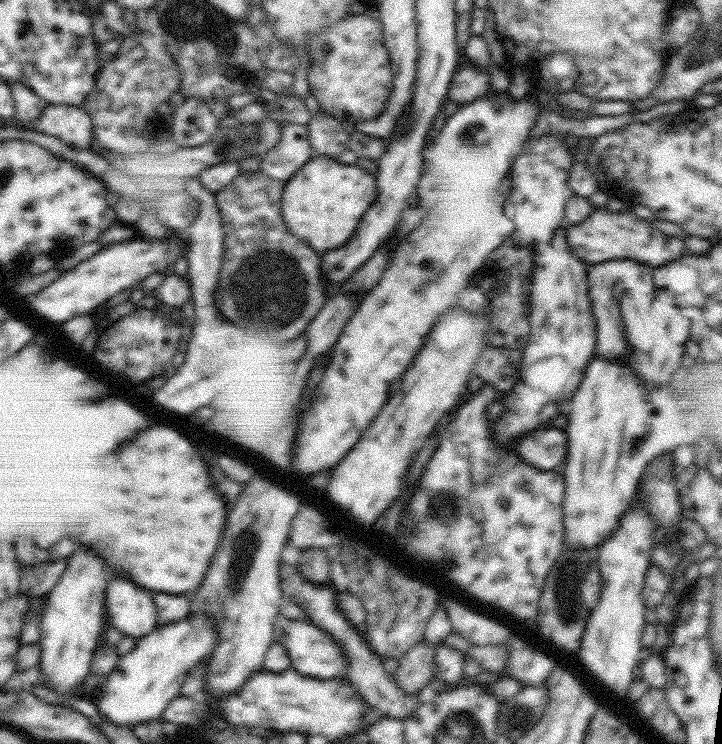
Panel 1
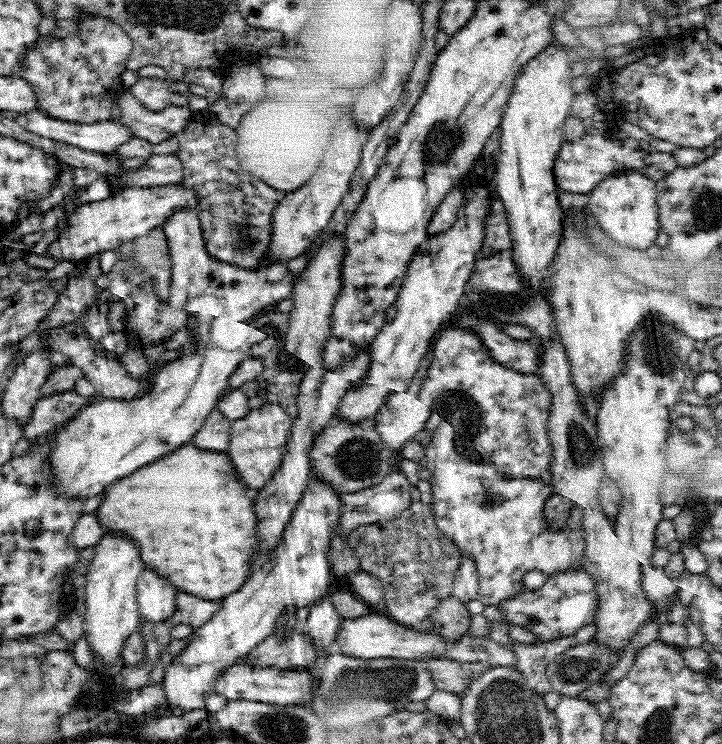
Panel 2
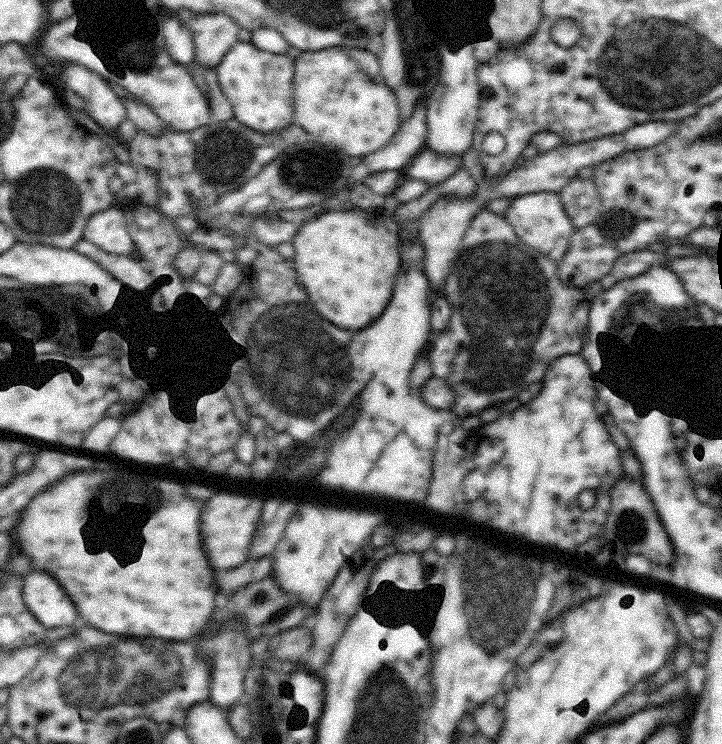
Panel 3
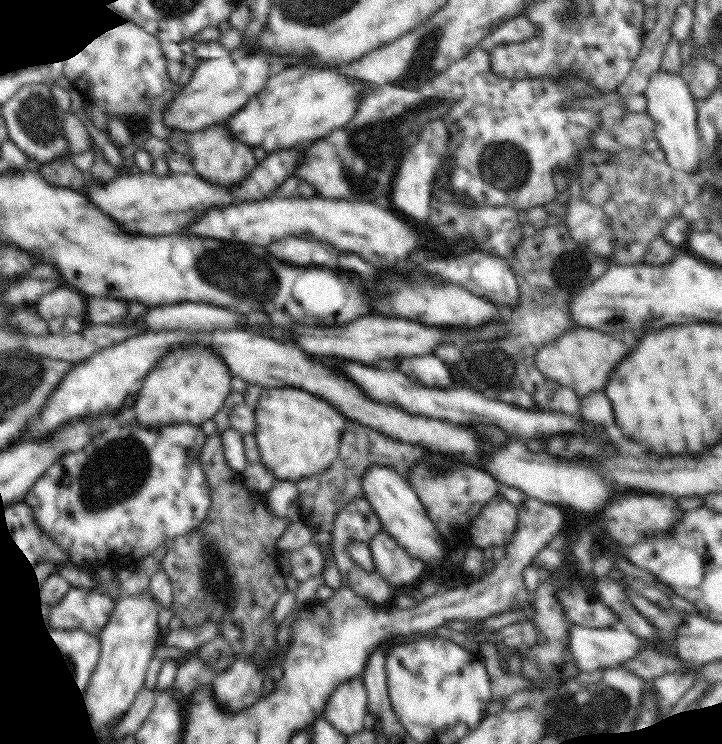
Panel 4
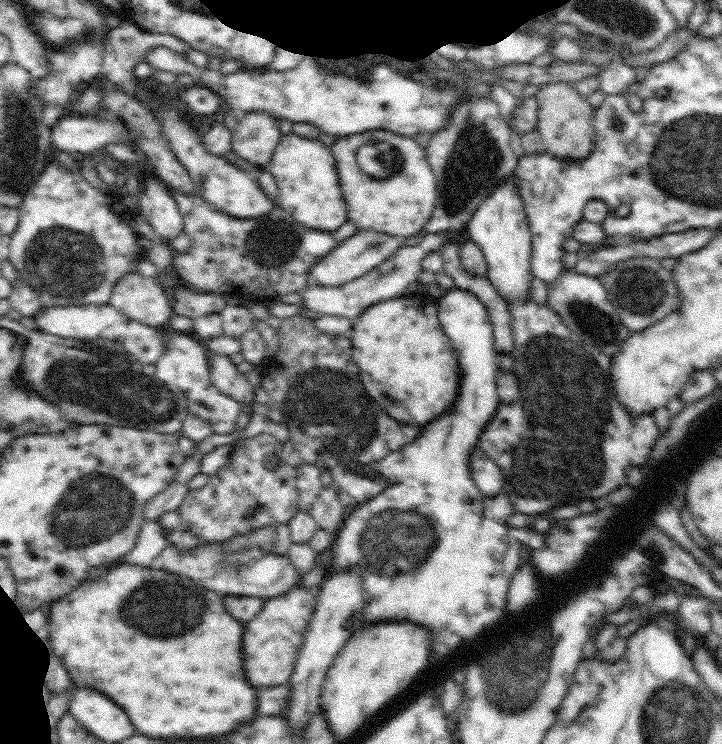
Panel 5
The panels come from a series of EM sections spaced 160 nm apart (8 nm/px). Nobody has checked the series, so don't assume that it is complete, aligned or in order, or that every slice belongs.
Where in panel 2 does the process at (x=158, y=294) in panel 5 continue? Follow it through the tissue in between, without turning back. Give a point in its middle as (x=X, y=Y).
(x=14, y=94)

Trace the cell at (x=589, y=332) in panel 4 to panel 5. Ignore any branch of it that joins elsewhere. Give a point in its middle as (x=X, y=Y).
(x=271, y=643)

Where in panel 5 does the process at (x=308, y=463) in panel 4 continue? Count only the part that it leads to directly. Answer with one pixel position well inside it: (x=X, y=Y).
(x=407, y=364)

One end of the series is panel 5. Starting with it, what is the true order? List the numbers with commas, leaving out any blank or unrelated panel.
5, 3, 1, 2, 4

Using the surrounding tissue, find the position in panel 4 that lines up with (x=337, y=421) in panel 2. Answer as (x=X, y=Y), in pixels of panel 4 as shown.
(x=545, y=303)

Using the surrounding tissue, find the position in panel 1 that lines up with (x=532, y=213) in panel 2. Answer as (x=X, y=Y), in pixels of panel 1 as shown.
(x=559, y=291)

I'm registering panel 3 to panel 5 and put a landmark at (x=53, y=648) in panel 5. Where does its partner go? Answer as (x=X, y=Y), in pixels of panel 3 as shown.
(x=0, y=551)

